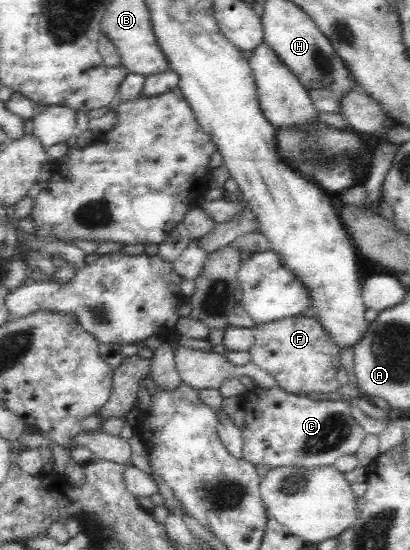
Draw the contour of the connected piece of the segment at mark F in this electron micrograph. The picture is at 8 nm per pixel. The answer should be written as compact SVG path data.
M309 316L285 317L255 325L255 344L249 351L251 362L270 373L285 393L337 393L337 367L341 366L342 348L325 332L325 326Z

